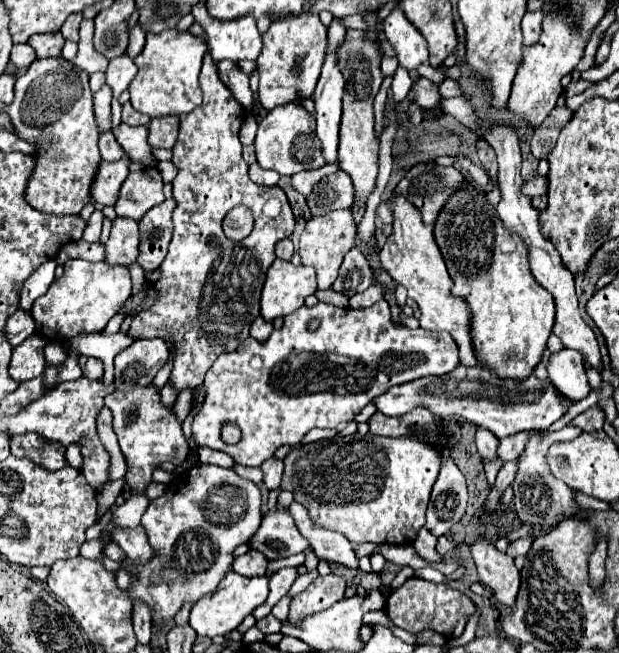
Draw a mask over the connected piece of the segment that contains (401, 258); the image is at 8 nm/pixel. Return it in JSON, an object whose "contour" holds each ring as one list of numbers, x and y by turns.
{"contour":[[391,193,387,199,387,205,393,213,393,233,387,237,383,249,379,251,381,267,391,275,391,279,399,285,403,285,413,301,419,303,421,309,421,327,429,331,447,331,459,345,461,363,471,367,479,361,473,359,473,347,469,341,469,309,465,309,463,301,455,301,451,291,451,277,447,273,447,265,443,261,443,255,435,243,433,225,425,225,421,221,421,213,415,205,405,199,405,195]]}

